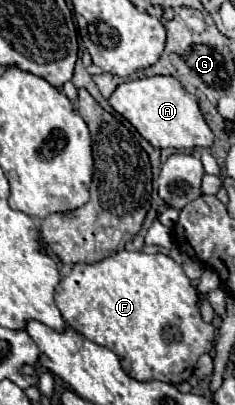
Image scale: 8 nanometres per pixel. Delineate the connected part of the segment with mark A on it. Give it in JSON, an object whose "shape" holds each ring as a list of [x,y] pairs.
{"shape":[[[150,76],[122,82],[108,98],[110,106],[122,114],[154,148],[210,148],[214,134],[200,114],[198,102],[172,76]]]}

